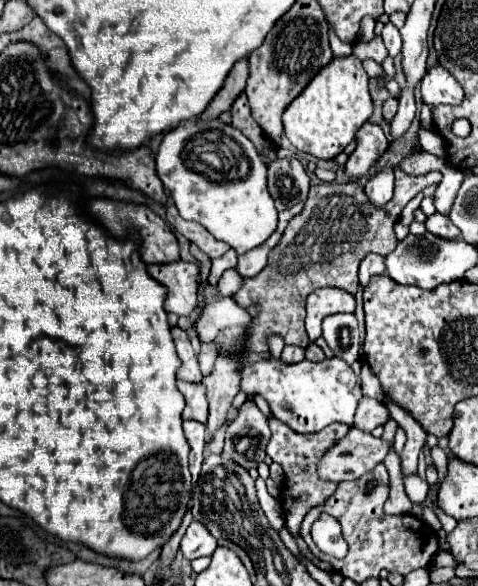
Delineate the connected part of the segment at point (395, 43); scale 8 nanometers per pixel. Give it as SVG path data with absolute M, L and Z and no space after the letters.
M388 22L388 24L384 26L384 30L382 30L382 40L384 40L384 46L386 46L386 50L388 50L388 54L390 54L392 58L400 54L400 50L402 50L402 38L400 38L398 28L396 28L392 22Z

